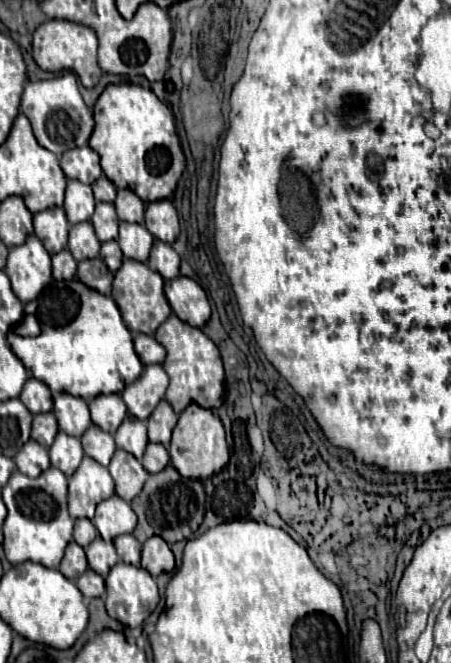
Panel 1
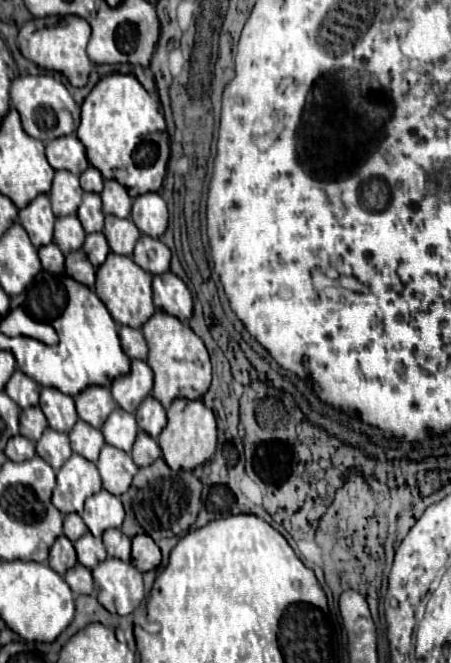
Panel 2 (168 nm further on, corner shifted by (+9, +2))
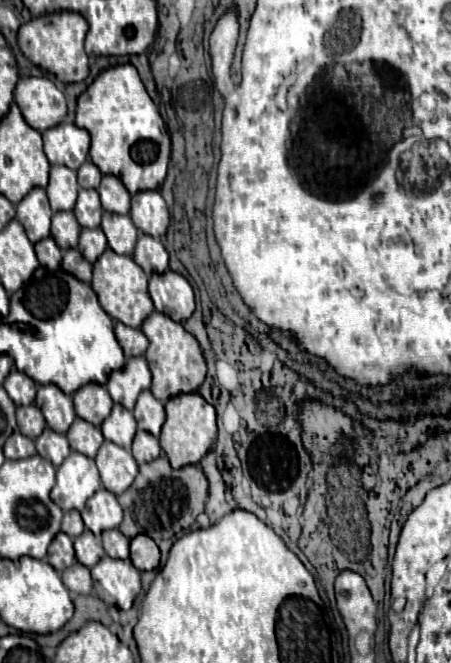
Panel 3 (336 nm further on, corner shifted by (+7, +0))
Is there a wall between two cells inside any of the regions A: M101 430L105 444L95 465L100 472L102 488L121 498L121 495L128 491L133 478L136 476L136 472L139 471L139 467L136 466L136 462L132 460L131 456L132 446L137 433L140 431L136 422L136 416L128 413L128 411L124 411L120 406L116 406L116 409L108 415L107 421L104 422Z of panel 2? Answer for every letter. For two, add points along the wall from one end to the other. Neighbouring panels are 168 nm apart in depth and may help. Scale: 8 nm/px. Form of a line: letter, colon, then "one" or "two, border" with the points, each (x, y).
A: two, border (105, 444), (111, 444), (130, 454)

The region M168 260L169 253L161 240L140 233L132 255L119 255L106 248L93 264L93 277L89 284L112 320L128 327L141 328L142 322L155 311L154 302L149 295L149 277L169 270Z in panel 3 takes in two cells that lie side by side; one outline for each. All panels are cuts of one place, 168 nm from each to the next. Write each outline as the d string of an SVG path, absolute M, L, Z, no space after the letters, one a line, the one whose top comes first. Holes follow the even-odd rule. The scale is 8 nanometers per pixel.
M139 234L131 257L143 269L147 277L169 270L169 253L166 251L166 247L161 243L161 240L154 239L150 235Z
M106 248L102 256L93 264L93 277L89 284L96 292L104 311L115 322L122 322L128 327L141 328L142 322L155 311L154 302L149 295L149 277L134 262L131 255L119 255Z

